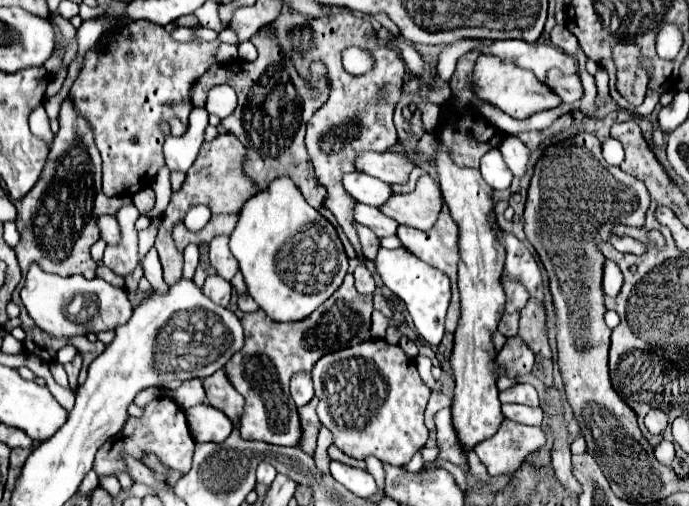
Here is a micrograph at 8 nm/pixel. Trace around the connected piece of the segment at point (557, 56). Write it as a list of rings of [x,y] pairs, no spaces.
[[[495,40],[483,52],[501,60],[513,60],[517,66],[531,70],[541,82],[547,80],[547,72],[551,68],[559,68],[563,74],[581,72],[573,56],[547,44],[527,44],[523,40]]]

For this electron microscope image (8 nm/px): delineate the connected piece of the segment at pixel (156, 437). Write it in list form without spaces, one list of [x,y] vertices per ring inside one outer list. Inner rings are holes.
[[[159,396],[153,402],[149,402],[143,408],[143,416],[135,418],[135,416],[127,416],[125,426],[121,428],[119,434],[115,434],[113,438],[109,438],[99,450],[97,450],[97,458],[93,464],[93,472],[97,476],[117,476],[121,472],[127,472],[127,462],[123,458],[123,454],[133,456],[135,460],[143,462],[143,458],[147,454],[155,454],[159,458],[159,462],[167,468],[167,470],[177,470],[183,476],[191,470],[191,458],[195,452],[195,440],[189,432],[187,426],[187,418],[185,412],[179,408],[179,404],[175,404],[175,400],[167,398],[167,396]]]

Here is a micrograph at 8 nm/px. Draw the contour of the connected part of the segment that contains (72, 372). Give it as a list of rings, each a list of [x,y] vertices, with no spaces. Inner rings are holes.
[[[77,354],[73,362],[65,364],[65,370],[67,370],[67,374],[69,374],[69,386],[71,386],[71,390],[75,392],[75,390],[77,390],[77,376],[79,376],[79,370],[81,370],[81,356]]]

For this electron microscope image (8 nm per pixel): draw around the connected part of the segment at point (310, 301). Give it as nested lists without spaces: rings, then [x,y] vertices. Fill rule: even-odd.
[[[289,176],[275,178],[265,190],[243,204],[237,226],[231,232],[229,248],[239,260],[249,296],[275,322],[295,322],[307,318],[333,296],[347,274],[347,254],[333,224],[307,204],[301,190]],[[307,224],[317,226],[321,236],[311,236],[315,242],[309,242],[309,252],[303,252],[307,242],[291,242],[299,232],[307,230]],[[287,244],[289,256],[285,256]]]

